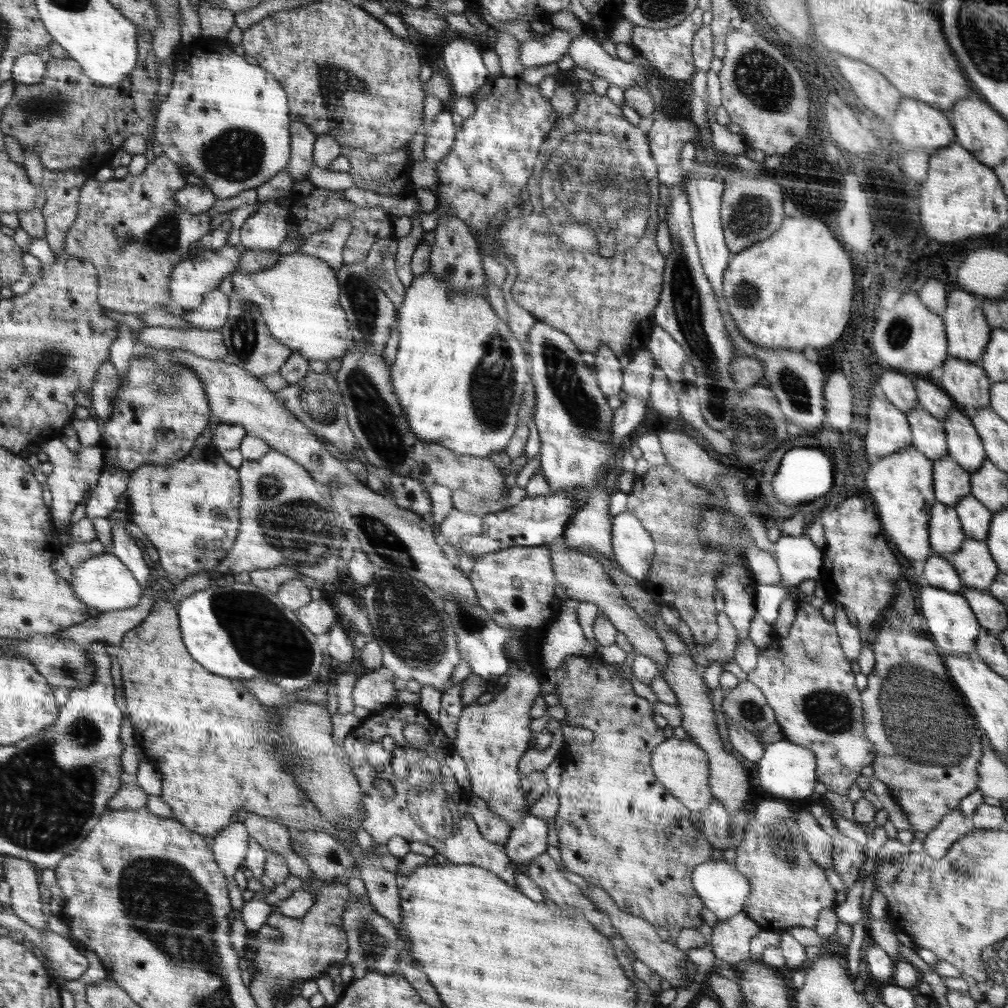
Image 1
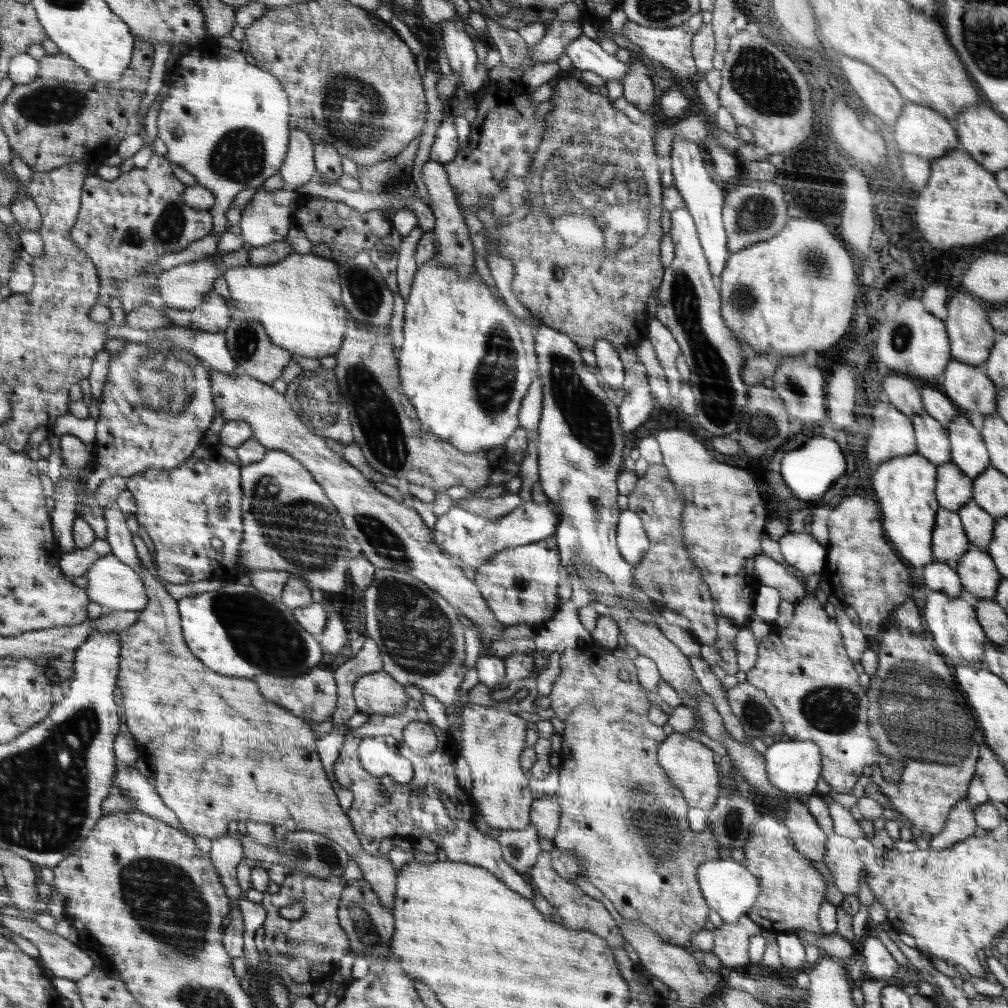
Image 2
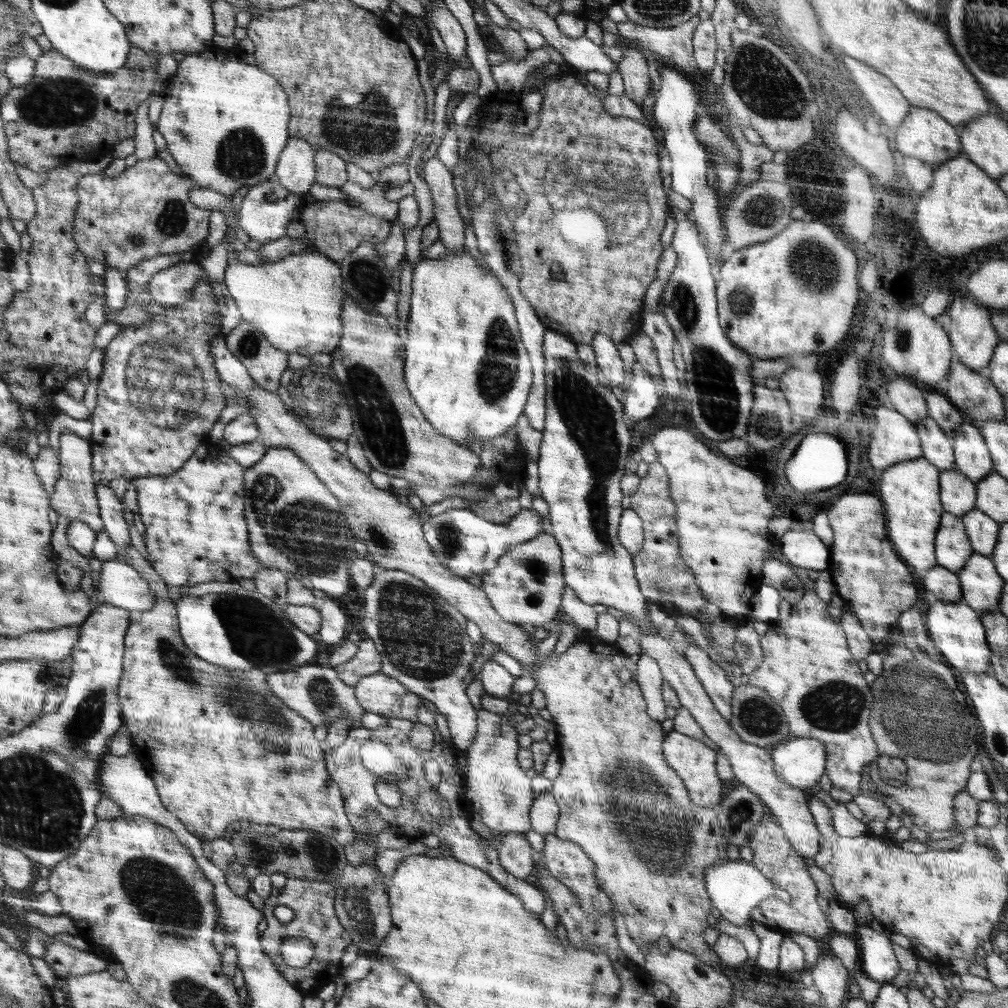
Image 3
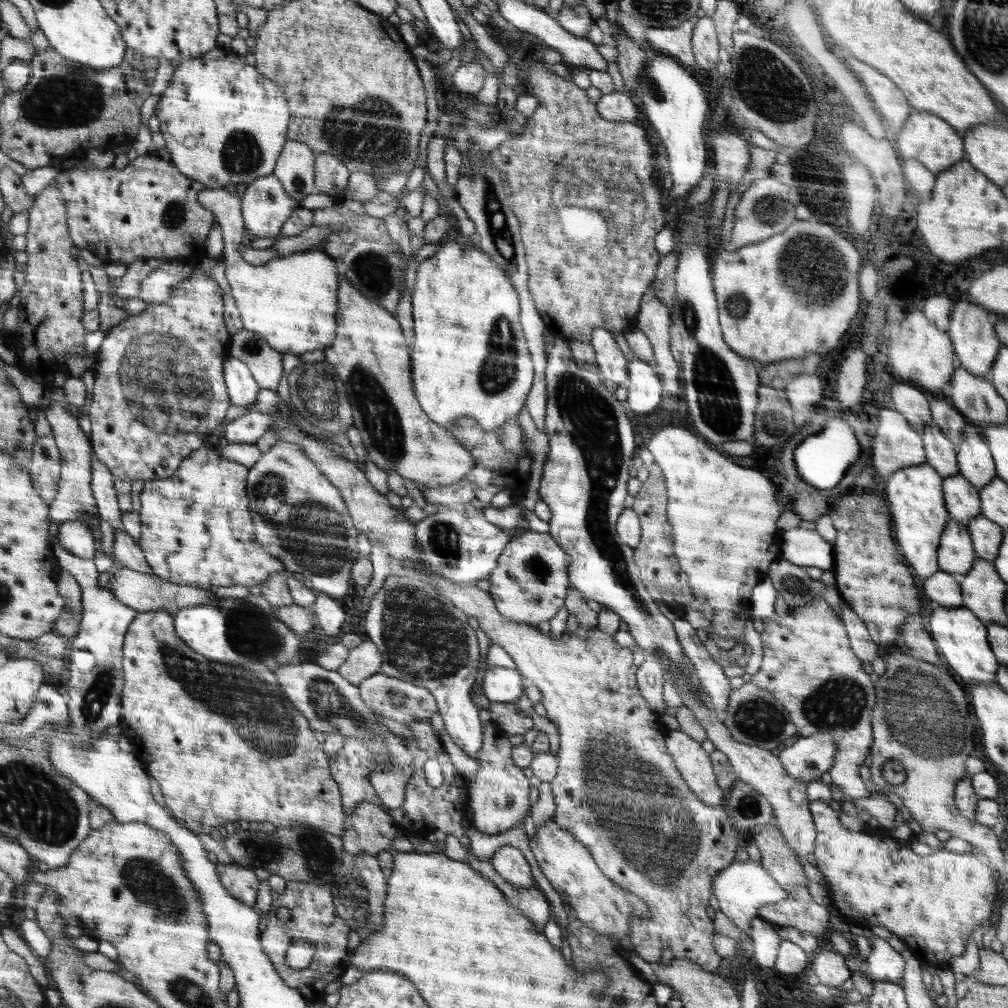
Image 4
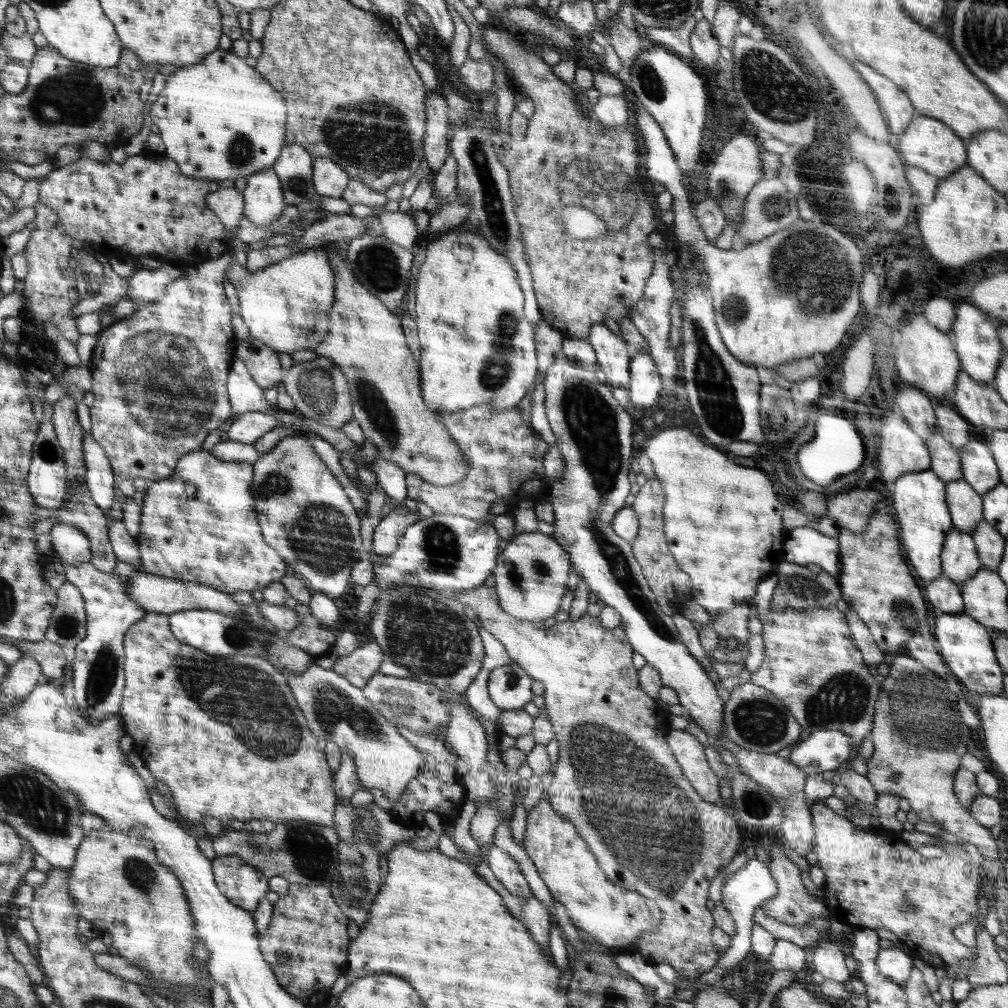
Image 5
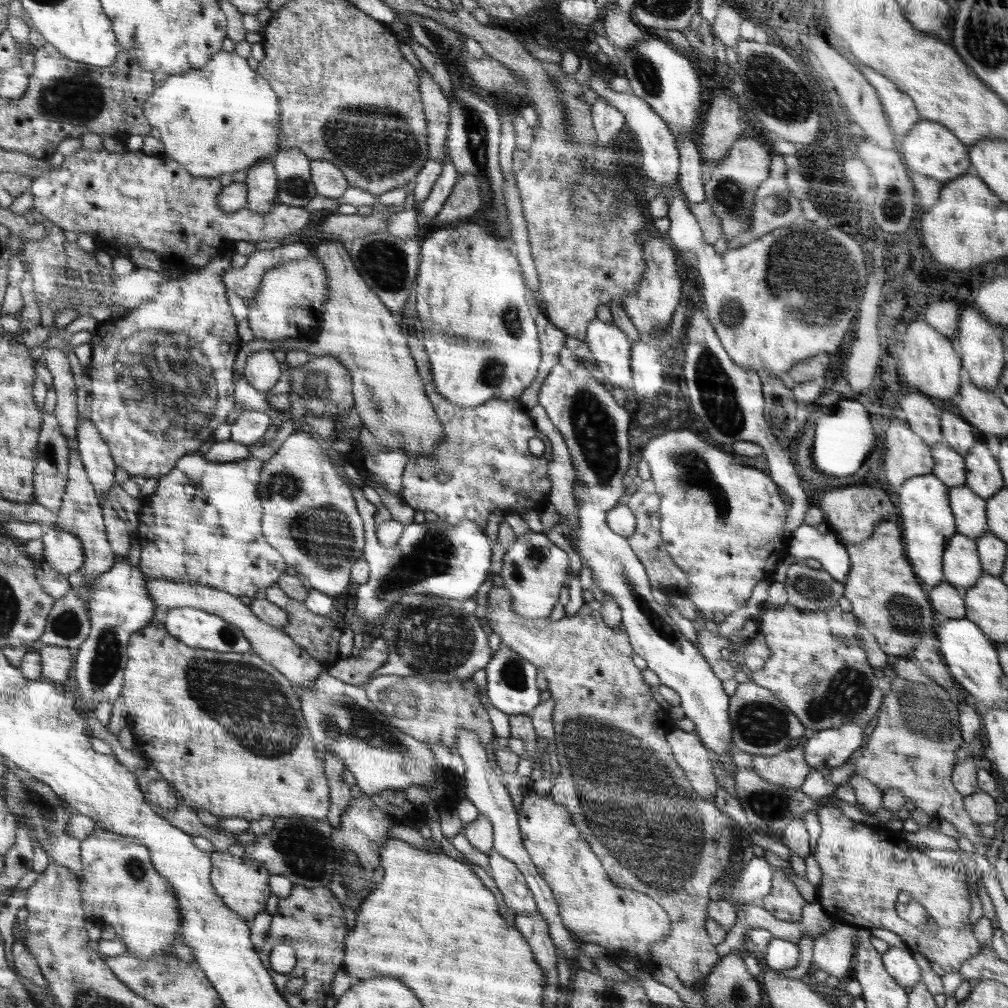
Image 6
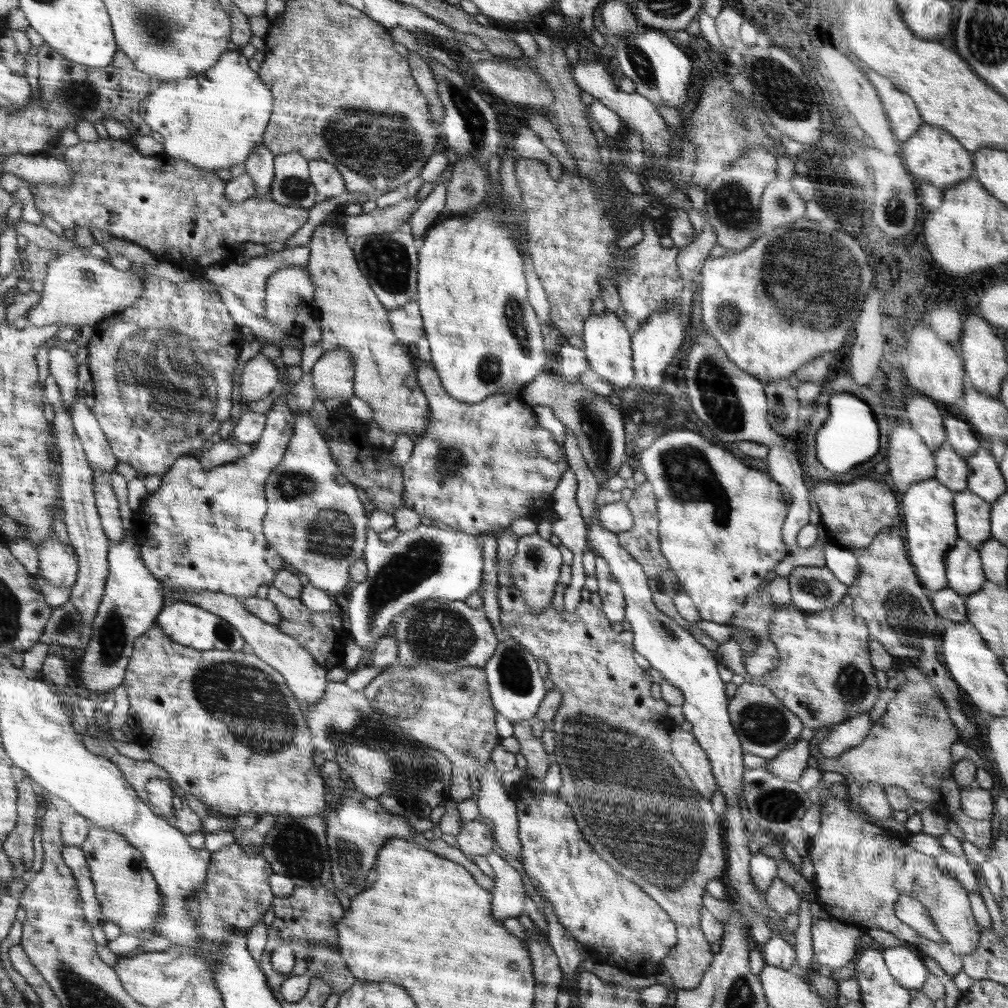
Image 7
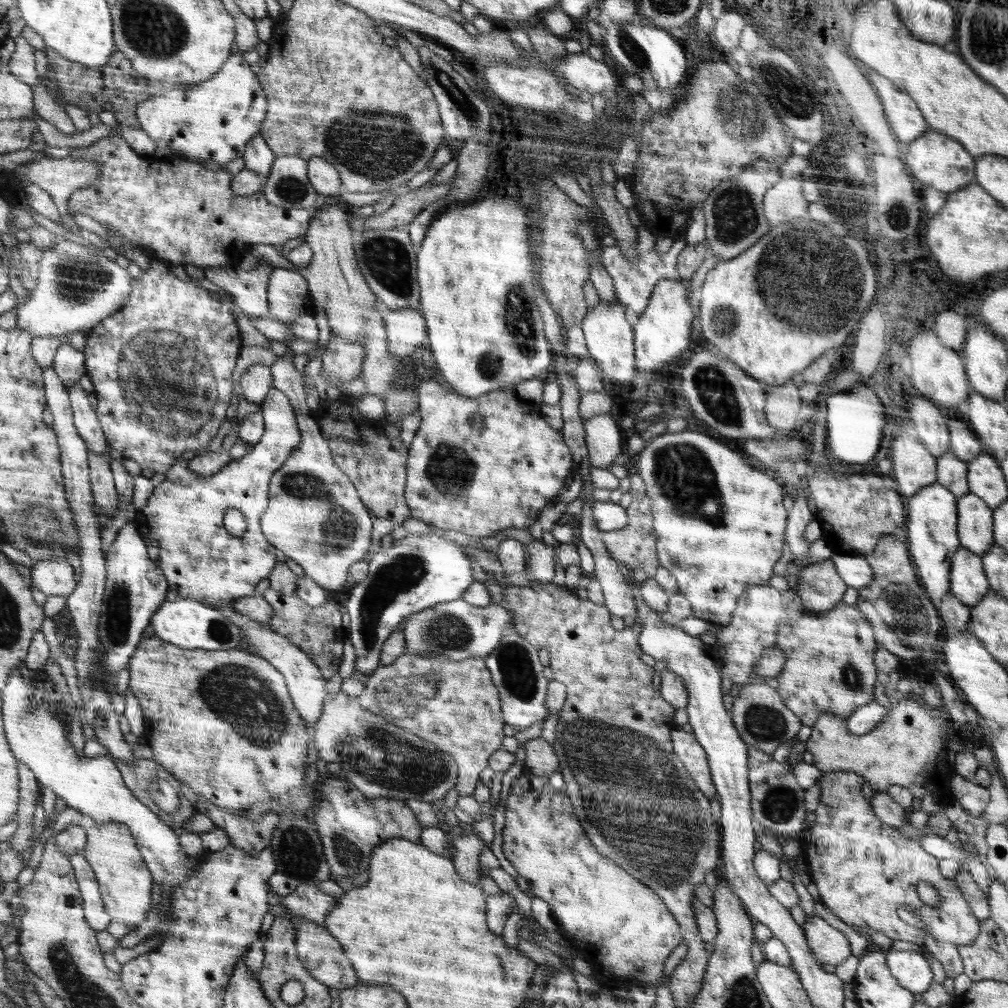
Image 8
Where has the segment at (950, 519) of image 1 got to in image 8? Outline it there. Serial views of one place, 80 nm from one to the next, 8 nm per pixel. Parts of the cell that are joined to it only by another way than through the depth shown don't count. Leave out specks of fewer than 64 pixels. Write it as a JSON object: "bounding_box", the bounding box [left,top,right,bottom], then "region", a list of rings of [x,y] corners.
{"bounding_box":[950,546,990,607],"region":[[[959,546],[950,566],[950,594],[967,607],[978,604],[990,589],[981,556]]]}

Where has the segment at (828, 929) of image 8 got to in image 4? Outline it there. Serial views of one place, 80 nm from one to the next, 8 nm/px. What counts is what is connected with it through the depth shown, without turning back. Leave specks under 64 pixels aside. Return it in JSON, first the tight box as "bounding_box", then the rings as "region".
{"bounding_box":[810,950,851,988],"region":[[[833,950],[814,953],[810,967],[818,976],[820,984],[834,986],[834,988],[842,988],[844,982],[851,977],[851,972],[846,966],[844,958]]]}

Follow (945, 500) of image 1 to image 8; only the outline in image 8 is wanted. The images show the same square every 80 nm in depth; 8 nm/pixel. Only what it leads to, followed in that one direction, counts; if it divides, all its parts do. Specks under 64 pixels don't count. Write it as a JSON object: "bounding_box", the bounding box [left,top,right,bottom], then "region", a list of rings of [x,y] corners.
{"bounding_box":[957,493,995,556],"region":[[[972,493],[957,499],[957,535],[959,545],[978,556],[986,555],[995,544],[993,510]]]}

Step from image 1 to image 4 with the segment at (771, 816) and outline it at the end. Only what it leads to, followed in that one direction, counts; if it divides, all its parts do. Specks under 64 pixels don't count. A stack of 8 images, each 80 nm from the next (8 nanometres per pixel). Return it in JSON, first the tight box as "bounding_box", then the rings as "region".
{"bounding_box":[755,823,831,938],"region":[[[775,823],[764,825],[760,830],[757,830],[755,842],[756,848],[761,852],[760,864],[774,878],[780,888],[788,893],[786,900],[763,905],[758,910],[757,917],[770,924],[778,924],[780,927],[792,927],[804,932],[811,932],[812,936],[820,938],[831,924],[828,909],[816,904],[810,895],[808,878],[806,878],[804,869],[800,865],[797,852],[790,848]]]}

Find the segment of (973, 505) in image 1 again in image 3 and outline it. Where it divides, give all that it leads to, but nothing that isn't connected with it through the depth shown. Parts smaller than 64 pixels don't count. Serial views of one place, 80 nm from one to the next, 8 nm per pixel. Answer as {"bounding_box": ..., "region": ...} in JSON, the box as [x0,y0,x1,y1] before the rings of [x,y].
{"bounding_box":[961,507,1000,557],"region":[[[975,507],[961,517],[973,553],[991,557],[996,547],[1000,525]]]}

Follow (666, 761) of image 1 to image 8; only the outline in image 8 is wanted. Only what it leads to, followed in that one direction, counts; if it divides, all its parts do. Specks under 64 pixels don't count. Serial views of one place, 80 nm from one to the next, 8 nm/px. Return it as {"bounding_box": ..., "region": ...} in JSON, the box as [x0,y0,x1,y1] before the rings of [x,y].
{"bounding_box":[671,726,717,799],"region":[[[674,726],[671,731],[671,741],[674,752],[703,795],[707,799],[717,796],[705,750],[696,737],[692,733],[685,732],[680,726]]]}

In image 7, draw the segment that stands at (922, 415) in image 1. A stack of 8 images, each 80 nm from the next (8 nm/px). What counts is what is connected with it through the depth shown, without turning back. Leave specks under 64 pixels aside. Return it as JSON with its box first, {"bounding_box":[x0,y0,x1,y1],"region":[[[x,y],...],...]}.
{"bounding_box":[934,442,969,493],"region":[[[946,442],[936,453],[934,478],[940,484],[945,485],[952,493],[958,493],[967,490],[967,479],[969,470],[967,461],[960,457],[951,445]]]}

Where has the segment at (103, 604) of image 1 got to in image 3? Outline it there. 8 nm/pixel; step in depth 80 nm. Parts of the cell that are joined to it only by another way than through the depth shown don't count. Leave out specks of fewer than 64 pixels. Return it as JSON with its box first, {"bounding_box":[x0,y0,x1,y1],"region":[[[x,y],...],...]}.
{"bounding_box":[98,558,155,610],"region":[[[120,558],[104,560],[100,572],[98,597],[102,601],[126,610],[150,610],[155,596],[149,582]]]}

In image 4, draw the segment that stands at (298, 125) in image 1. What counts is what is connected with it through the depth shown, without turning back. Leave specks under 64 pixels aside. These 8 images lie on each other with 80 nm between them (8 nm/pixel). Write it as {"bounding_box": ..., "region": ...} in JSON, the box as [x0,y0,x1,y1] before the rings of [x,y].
{"bounding_box":[272,140,318,202],"region":[[[296,140],[286,142],[272,173],[282,183],[286,194],[298,202],[305,199],[308,195],[314,195],[318,192],[314,181],[315,154],[302,142]]]}

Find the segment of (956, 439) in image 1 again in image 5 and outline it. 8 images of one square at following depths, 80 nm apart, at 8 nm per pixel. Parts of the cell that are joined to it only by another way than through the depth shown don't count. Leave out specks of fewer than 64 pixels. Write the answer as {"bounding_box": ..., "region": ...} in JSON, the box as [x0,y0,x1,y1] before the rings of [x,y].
{"bounding_box":[960,436,1000,495],"region":[[[973,436],[960,448],[963,480],[980,495],[1000,484],[1000,476],[992,452],[987,444]]]}

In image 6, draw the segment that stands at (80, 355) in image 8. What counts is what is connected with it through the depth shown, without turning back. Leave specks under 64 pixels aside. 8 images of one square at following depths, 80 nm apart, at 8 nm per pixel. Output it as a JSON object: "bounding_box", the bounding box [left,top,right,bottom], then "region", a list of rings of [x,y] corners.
{"bounding_box":[41,348,79,446],"region":[[[49,348],[41,351],[41,358],[46,362],[44,370],[48,370],[53,377],[53,389],[57,395],[57,404],[52,414],[67,446],[74,446],[78,442],[79,422],[77,384],[67,353],[58,348]]]}

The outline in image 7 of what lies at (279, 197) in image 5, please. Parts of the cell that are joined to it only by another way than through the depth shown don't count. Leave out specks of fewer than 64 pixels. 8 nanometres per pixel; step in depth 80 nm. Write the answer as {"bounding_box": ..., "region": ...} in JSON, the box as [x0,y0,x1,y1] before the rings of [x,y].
{"bounding_box":[243,143,275,198],"region":[[[260,143],[256,151],[252,151],[243,162],[246,172],[254,179],[257,188],[254,189],[254,198],[269,196],[270,185],[274,178],[275,156],[272,151]]]}

